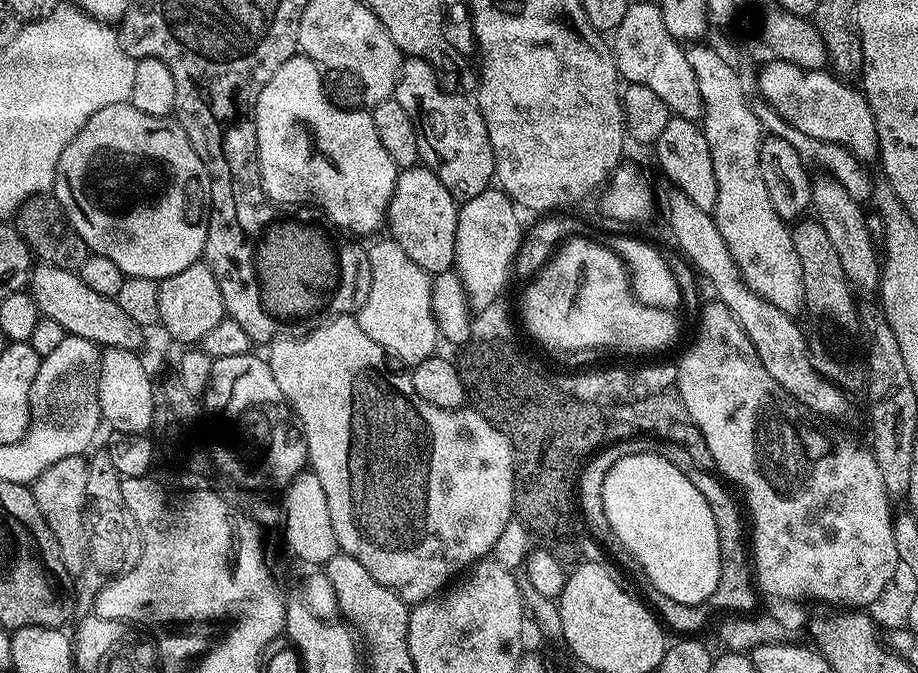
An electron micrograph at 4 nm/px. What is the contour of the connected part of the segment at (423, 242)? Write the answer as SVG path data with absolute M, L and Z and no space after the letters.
M423 166L406 168L396 177L386 228L392 231L389 232L391 239L402 246L402 250L406 250L424 272L447 272L456 263L457 211L457 200L431 170Z

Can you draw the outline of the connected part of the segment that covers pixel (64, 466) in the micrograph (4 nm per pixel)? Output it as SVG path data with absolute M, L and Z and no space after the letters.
M83 455L63 458L47 467L30 485L34 502L38 502L38 510L42 510L42 518L46 518L46 526L50 526L54 542L58 542L58 554L62 558L62 566L66 566L68 575L73 578L83 577L90 568L89 535L84 521L84 510L89 501L86 494L87 465L87 459Z

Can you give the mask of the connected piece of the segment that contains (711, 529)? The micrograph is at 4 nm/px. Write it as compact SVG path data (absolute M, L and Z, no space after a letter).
M657 452L630 454L622 462L614 462L610 474L606 474L606 486L602 486L602 502L606 518L610 518L614 534L618 534L618 542L642 566L647 583L679 604L707 604L714 590L718 590L720 577L718 526L714 526L714 514L706 506L706 498L698 494L694 482L674 462L666 462Z

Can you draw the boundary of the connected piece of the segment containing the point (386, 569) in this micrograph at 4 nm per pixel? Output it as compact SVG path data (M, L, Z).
M345 314L342 316L334 316L325 319L323 322L317 323L316 328L309 336L304 336L299 340L299 335L296 334L280 334L275 337L267 345L268 352L266 351L266 359L270 370L274 374L274 382L278 382L278 390L282 390L282 394L286 398L286 402L292 407L292 411L299 423L300 431L304 433L304 441L308 447L308 464L310 465L311 472L318 478L318 482L322 482L322 491L326 494L326 506L330 506L330 522L334 526L334 538L338 538L338 546L341 552L350 554L354 558L358 558L358 562L362 562L362 567L374 577L377 582L382 582L382 586L386 586L390 590L394 590L394 594L398 594L398 598L402 598L405 604L413 606L420 604L423 600L430 599L441 589L445 587L454 577L463 573L466 569L470 568L476 561L483 560L493 551L495 542L498 536L502 534L508 523L512 522L510 518L510 501L514 497L515 486L515 454L512 452L505 440L488 428L488 423L478 411L473 410L471 407L465 406L462 408L439 408L438 406L430 406L430 402L426 402L426 398L418 398L418 390L414 390L412 385L411 375L400 372L388 373L389 361L386 359L386 353L382 350L382 346L378 346L378 342L374 342L374 338L370 338L370 334L366 334L366 330L362 330L359 319L355 315Z

